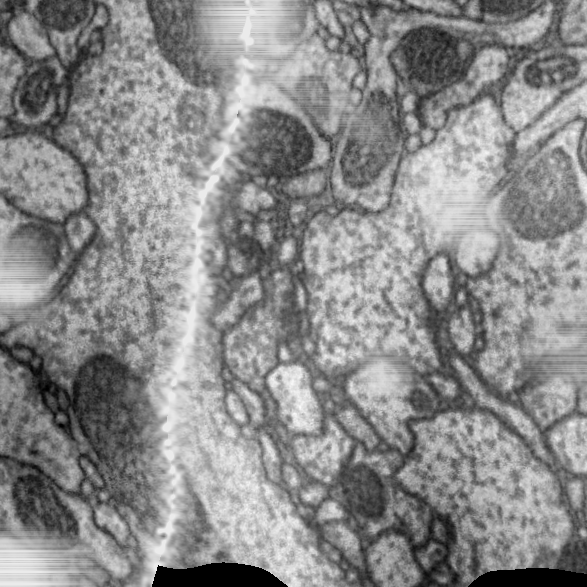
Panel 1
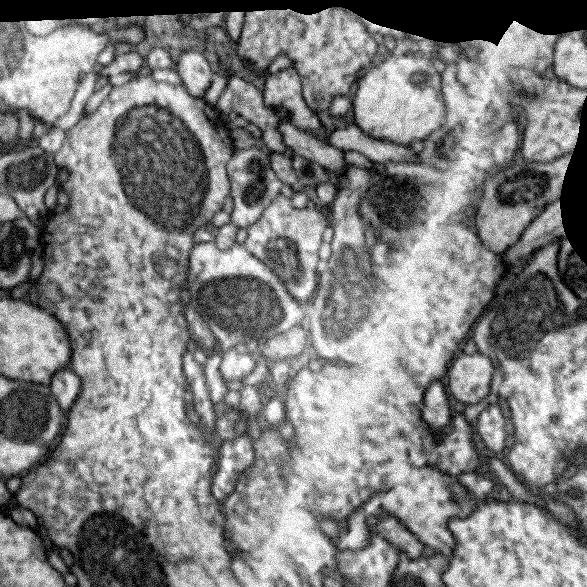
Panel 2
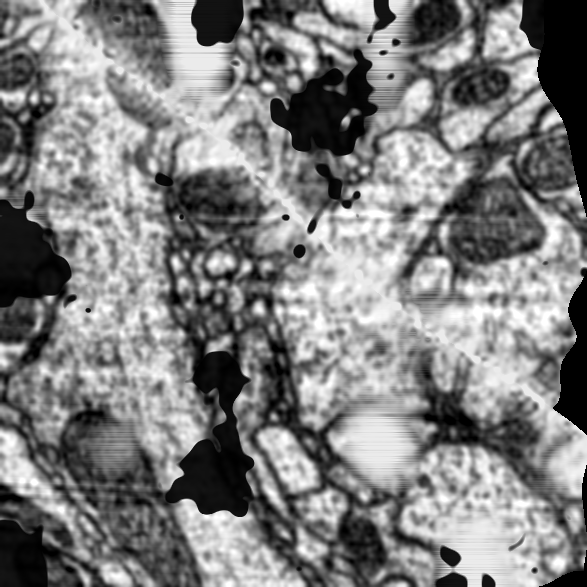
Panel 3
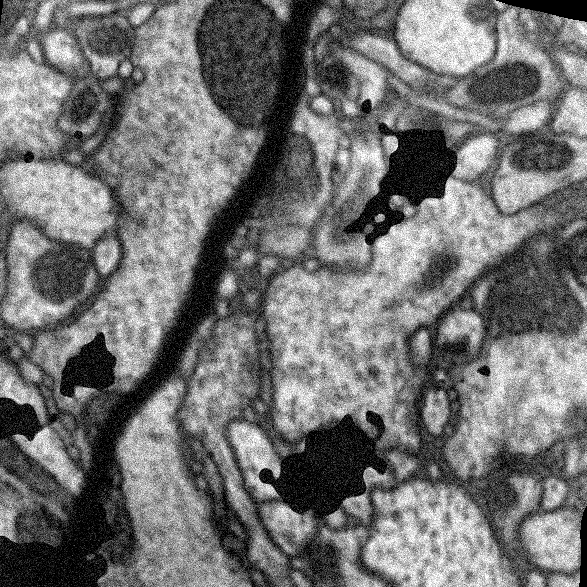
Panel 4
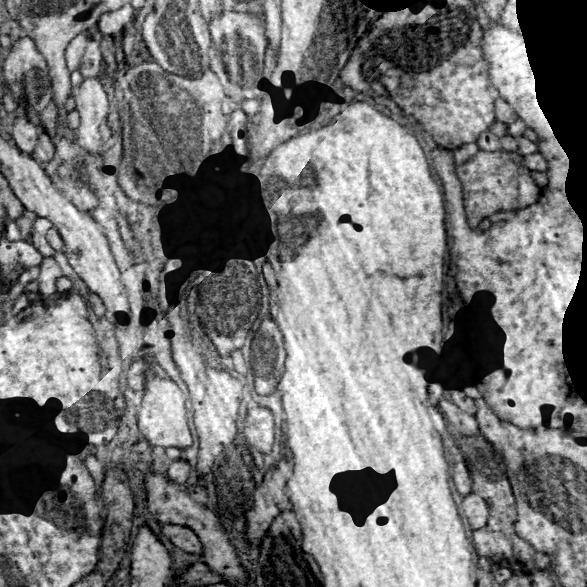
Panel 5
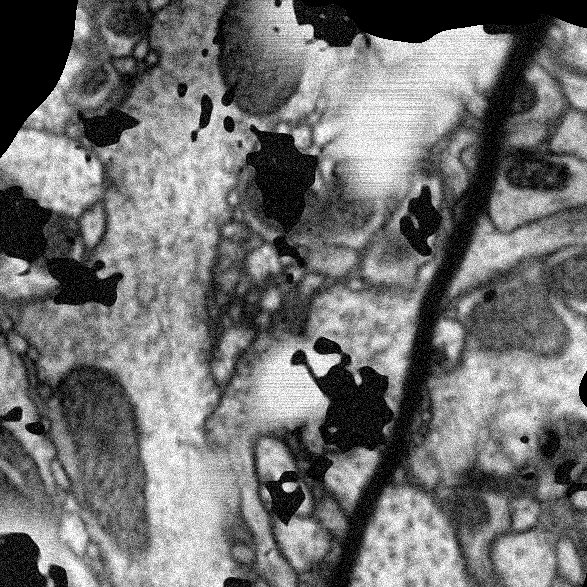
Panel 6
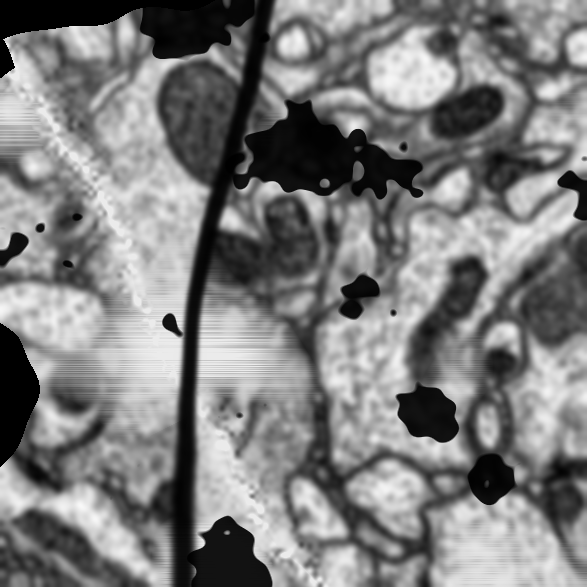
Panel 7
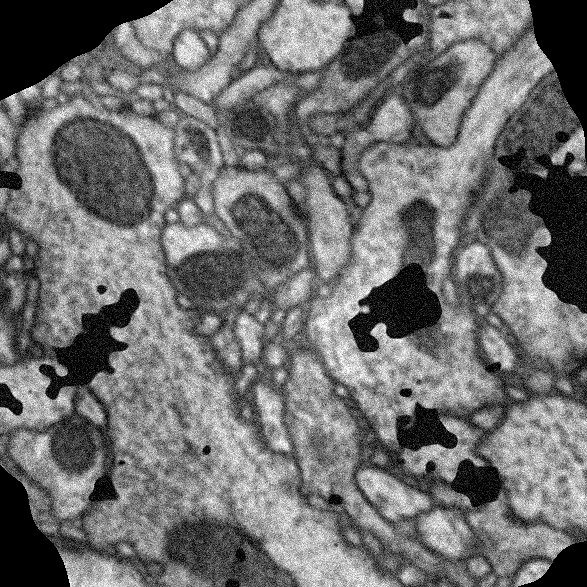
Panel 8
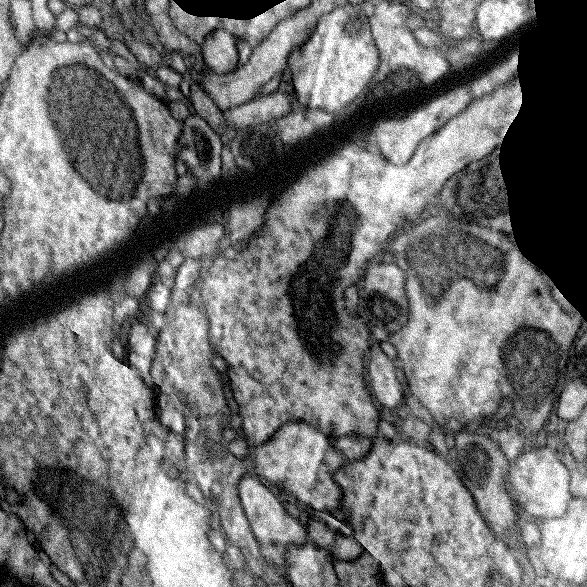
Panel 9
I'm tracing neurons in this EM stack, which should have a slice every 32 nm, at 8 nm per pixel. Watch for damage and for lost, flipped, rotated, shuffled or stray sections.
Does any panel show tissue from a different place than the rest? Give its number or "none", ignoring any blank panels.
5

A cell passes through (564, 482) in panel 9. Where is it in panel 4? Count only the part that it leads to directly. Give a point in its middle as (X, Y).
(553, 542)

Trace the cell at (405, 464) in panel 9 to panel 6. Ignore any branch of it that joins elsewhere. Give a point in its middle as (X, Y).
(388, 544)

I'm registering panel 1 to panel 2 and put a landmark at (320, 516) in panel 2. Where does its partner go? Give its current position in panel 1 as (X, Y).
(315, 375)

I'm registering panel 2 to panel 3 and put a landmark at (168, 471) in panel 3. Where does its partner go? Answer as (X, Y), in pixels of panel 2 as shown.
(182, 573)

